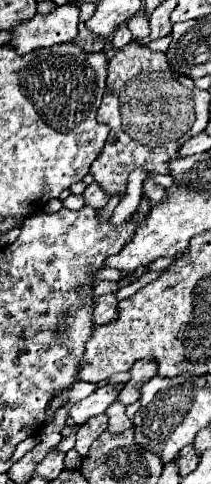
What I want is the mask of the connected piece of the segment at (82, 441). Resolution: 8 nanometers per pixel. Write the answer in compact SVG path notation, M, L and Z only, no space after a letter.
M96 415L92 419L88 419L84 425L80 425L78 433L76 433L76 445L74 449L80 453L80 455L86 455L92 441L102 433L106 431L108 427L108 415Z

